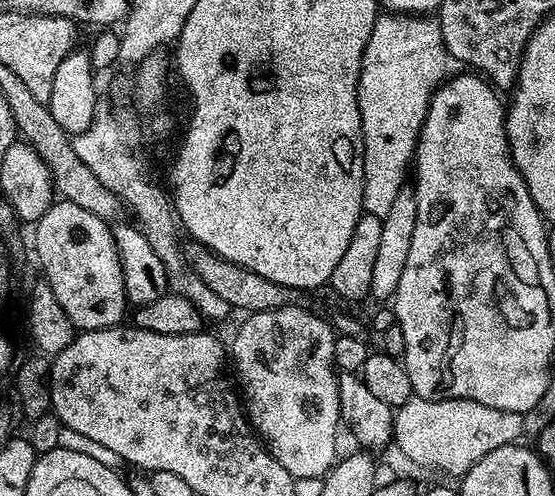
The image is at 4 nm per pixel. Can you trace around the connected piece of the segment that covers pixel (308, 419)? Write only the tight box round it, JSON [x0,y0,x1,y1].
[228,304,340,480]

